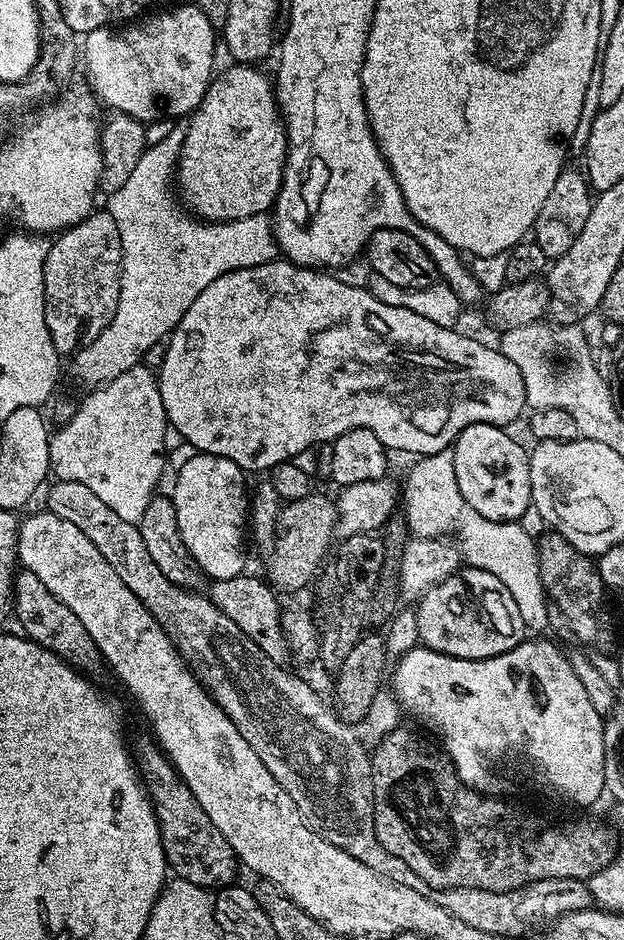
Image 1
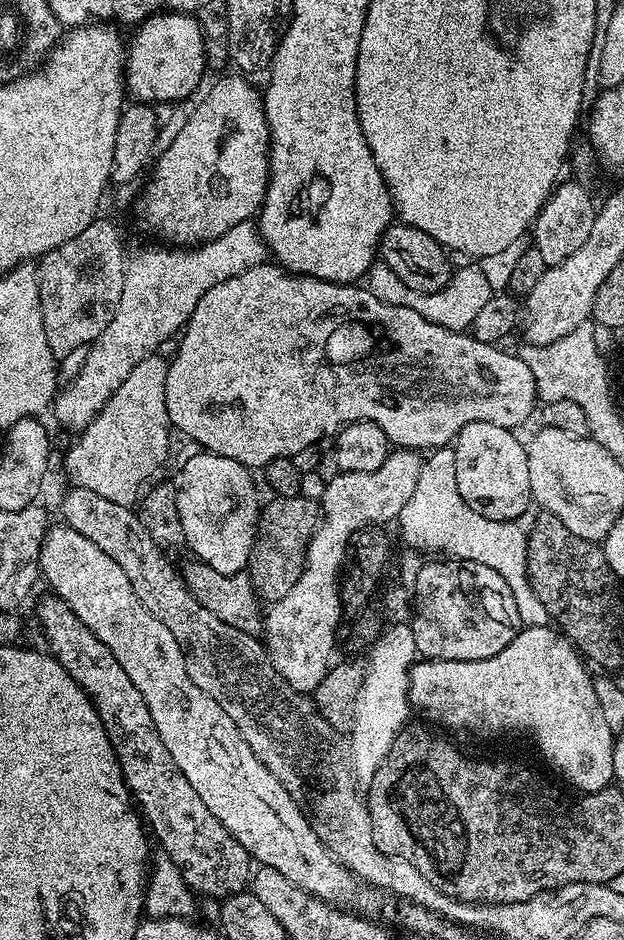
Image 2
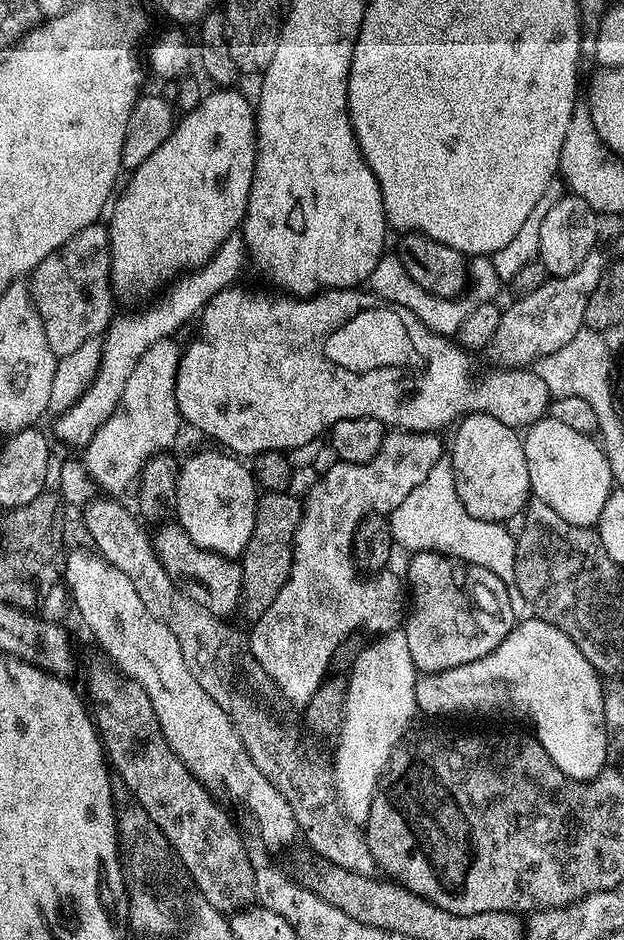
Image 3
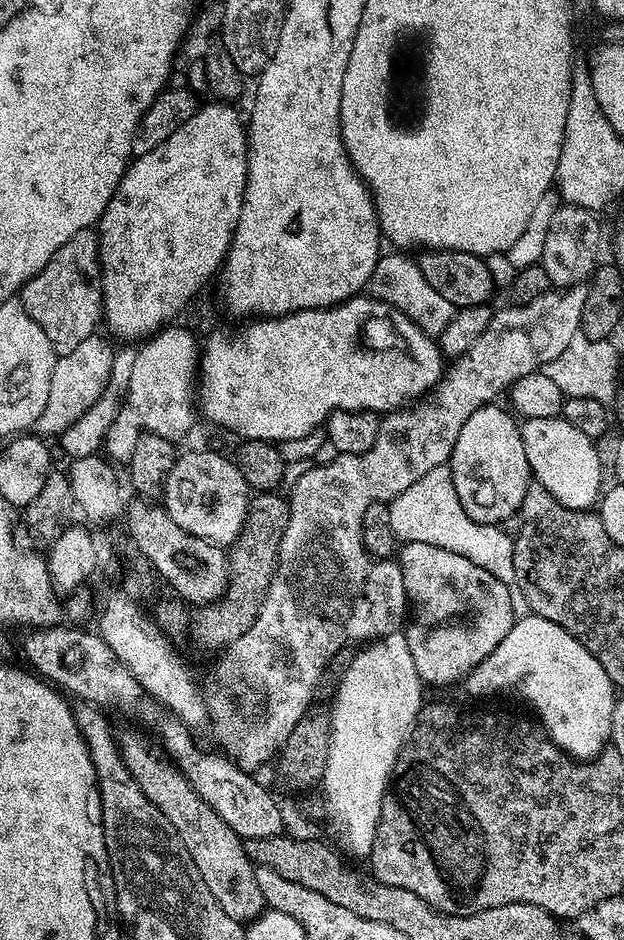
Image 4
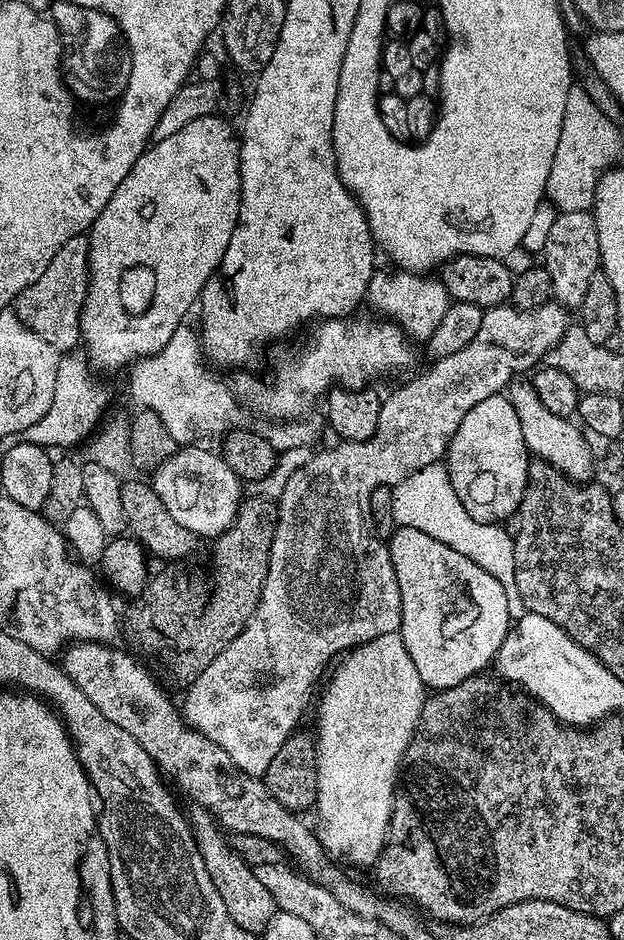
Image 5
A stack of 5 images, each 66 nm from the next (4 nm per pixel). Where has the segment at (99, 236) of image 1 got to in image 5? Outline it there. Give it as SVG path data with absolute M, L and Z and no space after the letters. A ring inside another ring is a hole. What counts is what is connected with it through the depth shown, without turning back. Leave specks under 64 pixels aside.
M87 235L70 238L62 245L62 250L54 254L42 278L26 286L26 290L22 290L22 294L18 294L14 301L18 319L30 330L34 330L38 338L46 338L46 342L50 342L50 346L54 346L54 350L61 354L73 351L81 343L80 315L88 293L89 254Z

